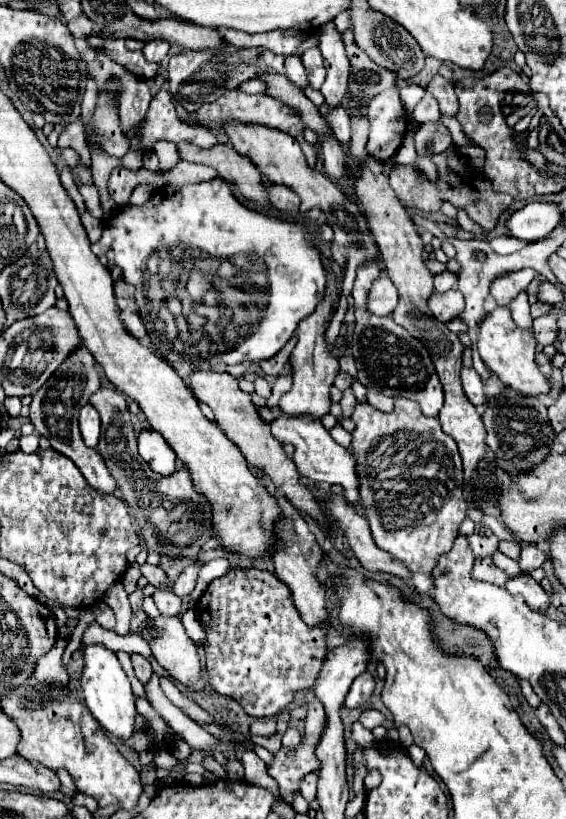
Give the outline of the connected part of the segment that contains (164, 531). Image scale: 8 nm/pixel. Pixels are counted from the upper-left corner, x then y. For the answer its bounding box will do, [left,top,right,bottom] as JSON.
[90,387,216,561]

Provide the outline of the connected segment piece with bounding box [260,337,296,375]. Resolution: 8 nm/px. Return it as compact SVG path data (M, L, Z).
M292 337L292 339L274 355L274 357L270 357L270 359L266 359L266 361L260 361L262 371L264 371L266 375L282 375L282 373L286 371L288 357L290 357L294 345L296 345L296 337Z

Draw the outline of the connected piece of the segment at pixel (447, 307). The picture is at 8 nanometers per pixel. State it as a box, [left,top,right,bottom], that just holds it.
[428,289,464,321]

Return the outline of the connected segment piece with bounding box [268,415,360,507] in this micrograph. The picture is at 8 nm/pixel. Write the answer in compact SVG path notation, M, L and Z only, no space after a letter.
M280 415L280 417L272 419L268 425L270 425L274 439L278 439L284 445L294 445L294 457L292 459L294 459L300 475L304 475L316 483L330 483L330 485L340 483L344 487L346 501L350 501L356 507L360 505L354 455L330 437L328 429L322 425L320 419L316 419L312 415Z

